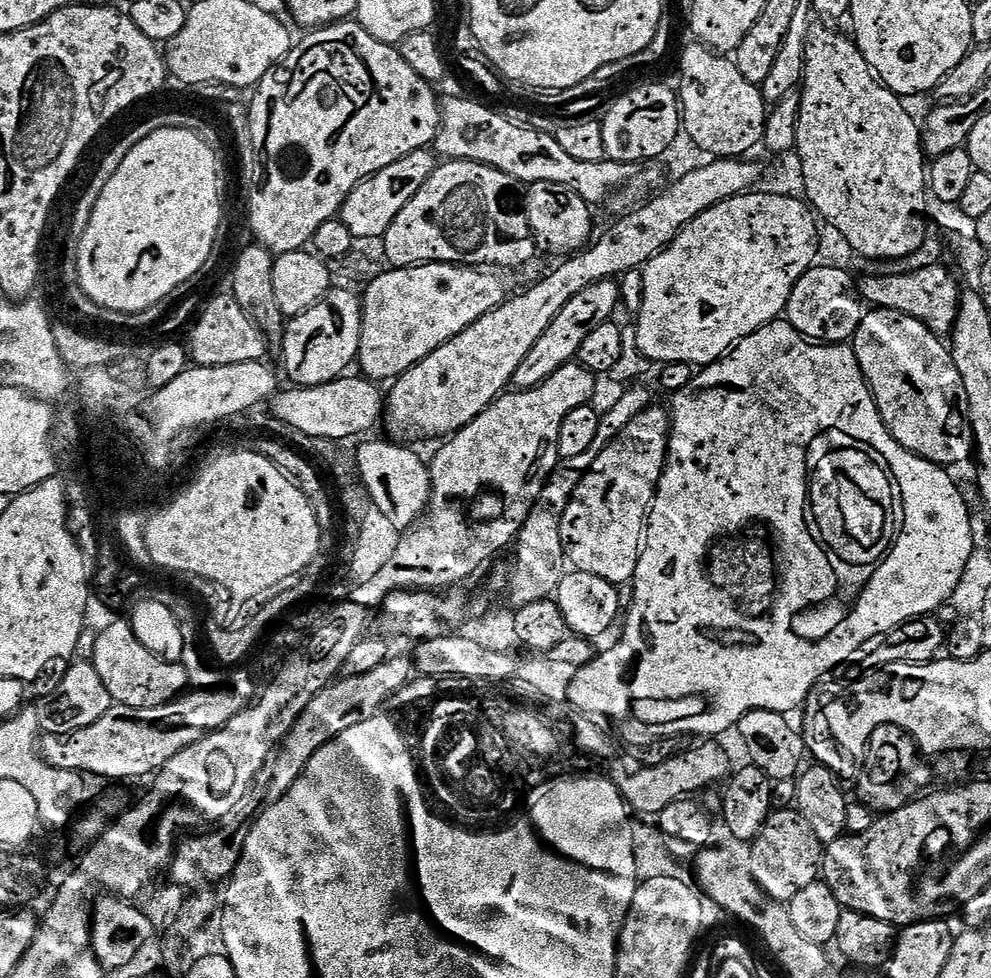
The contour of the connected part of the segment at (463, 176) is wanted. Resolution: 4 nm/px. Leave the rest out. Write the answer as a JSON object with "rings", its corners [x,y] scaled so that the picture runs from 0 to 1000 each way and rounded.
{"rings":[[[453,164],[445,167],[436,176],[436,181],[428,187],[426,194],[422,194],[422,198],[418,198],[418,202],[414,202],[414,207],[410,207],[410,211],[406,211],[406,215],[402,215],[402,223],[398,223],[398,227],[394,227],[390,239],[385,242],[387,262],[393,266],[393,271],[396,274],[415,274],[421,270],[438,269],[462,270],[465,272],[495,272],[501,276],[509,276],[505,274],[525,274],[528,270],[535,269],[540,264],[541,257],[543,257],[543,251],[537,240],[533,224],[527,212],[526,196],[527,192],[522,184],[515,182],[515,178],[507,178],[507,174],[503,174],[502,172],[495,172],[477,164]]]}

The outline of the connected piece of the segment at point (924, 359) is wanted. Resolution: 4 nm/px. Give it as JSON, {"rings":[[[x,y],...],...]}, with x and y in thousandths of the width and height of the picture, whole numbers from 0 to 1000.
{"rings":[[[897,315],[876,317],[869,322],[868,332],[858,349],[866,374],[880,398],[880,406],[896,442],[910,457],[950,476],[969,474],[983,462],[981,437],[977,430],[977,412],[967,374],[963,374],[958,353],[926,325]]]}

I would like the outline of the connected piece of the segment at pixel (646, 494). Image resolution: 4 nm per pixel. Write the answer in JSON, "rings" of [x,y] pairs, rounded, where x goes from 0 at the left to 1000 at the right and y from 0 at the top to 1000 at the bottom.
{"rings":[[[662,416],[644,423],[599,468],[565,535],[570,574],[580,584],[612,591],[623,599],[633,598],[642,588],[654,521],[674,468],[676,421]]]}

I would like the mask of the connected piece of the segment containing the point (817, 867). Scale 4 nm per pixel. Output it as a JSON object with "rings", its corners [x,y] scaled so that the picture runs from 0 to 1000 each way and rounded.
{"rings":[[[780,829],[762,859],[758,860],[757,867],[759,893],[767,909],[777,918],[794,922],[801,918],[801,914],[828,899],[832,864],[827,862],[825,853],[821,853],[817,840],[813,840],[807,830]]]}

